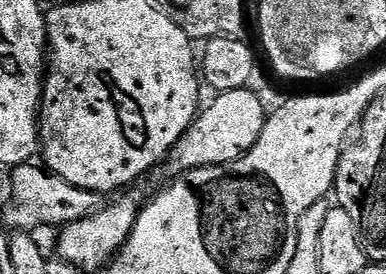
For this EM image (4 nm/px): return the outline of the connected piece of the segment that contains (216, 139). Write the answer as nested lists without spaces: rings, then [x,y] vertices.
[[[246,87],[216,94],[212,98],[214,101],[198,112],[168,154],[167,165],[174,169],[174,174],[190,173],[193,169],[212,165],[226,165],[255,147],[265,126],[267,108],[251,90],[252,88]]]

